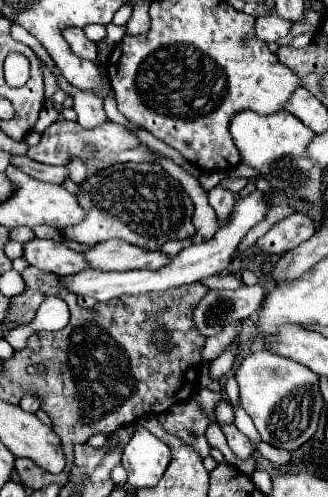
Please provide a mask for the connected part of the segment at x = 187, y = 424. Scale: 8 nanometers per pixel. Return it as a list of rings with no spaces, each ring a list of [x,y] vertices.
[[[191,399],[177,403],[169,411],[161,413],[157,419],[167,433],[177,435],[187,445],[197,447],[197,451],[201,451],[201,457],[209,455],[209,443],[205,439],[205,429],[209,421],[201,411],[201,407],[197,405],[197,401]]]

